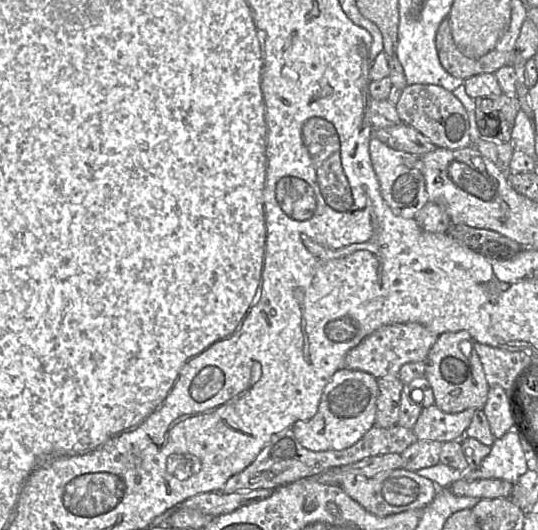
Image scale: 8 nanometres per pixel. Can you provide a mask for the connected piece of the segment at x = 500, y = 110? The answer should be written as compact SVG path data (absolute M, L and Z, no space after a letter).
M512 95L477 99L474 120L478 139L495 144L509 143L520 109L518 99Z

